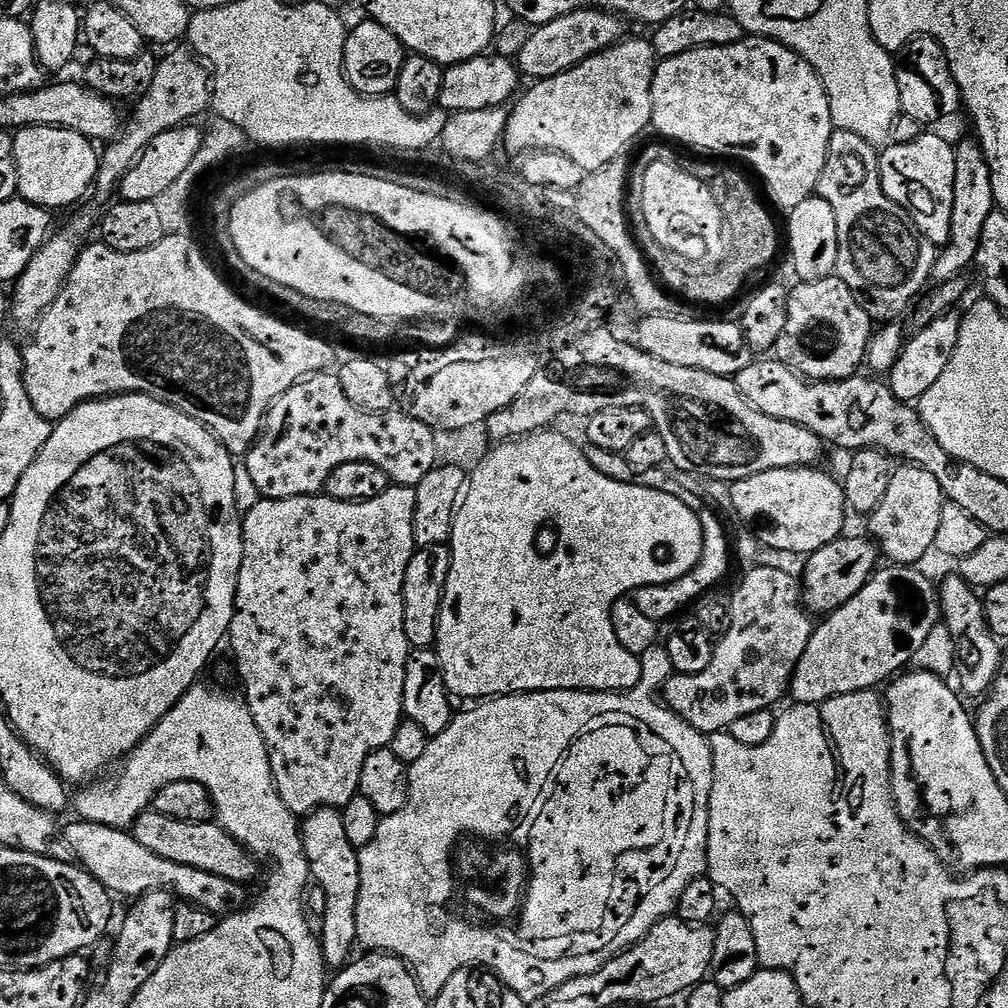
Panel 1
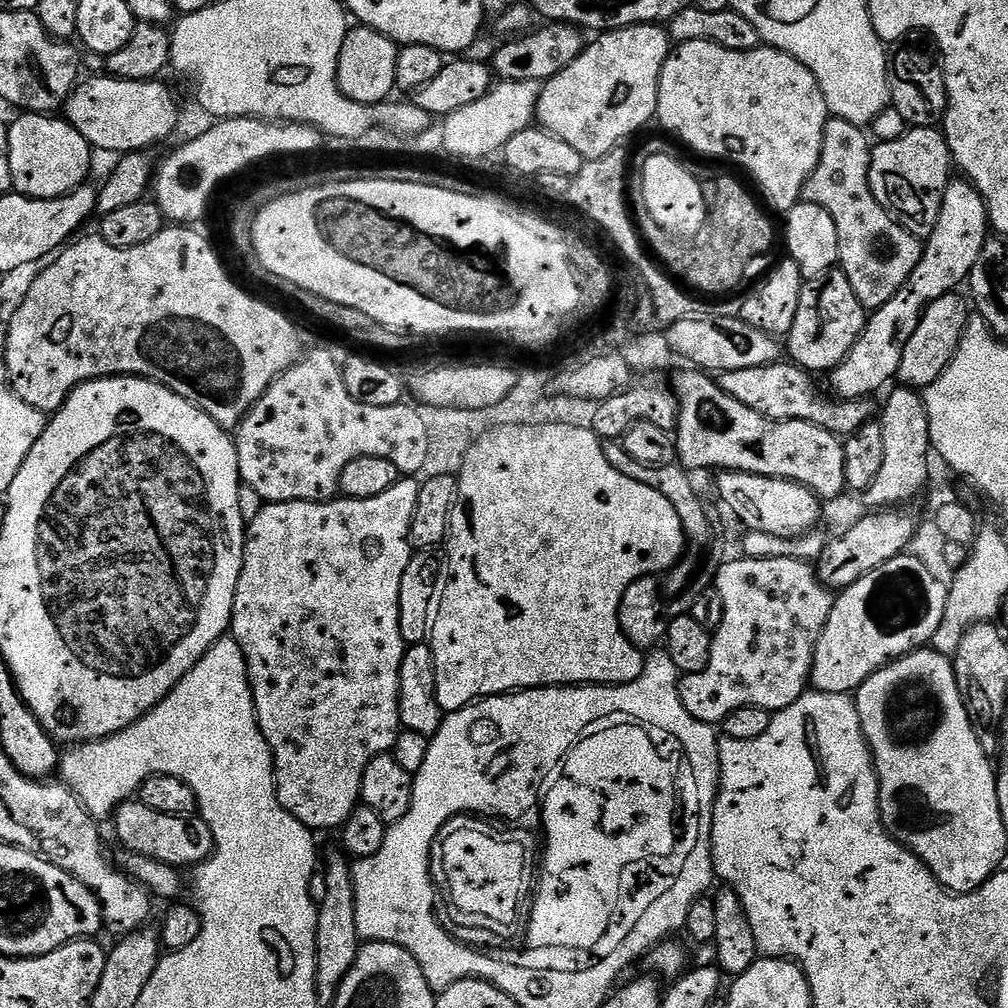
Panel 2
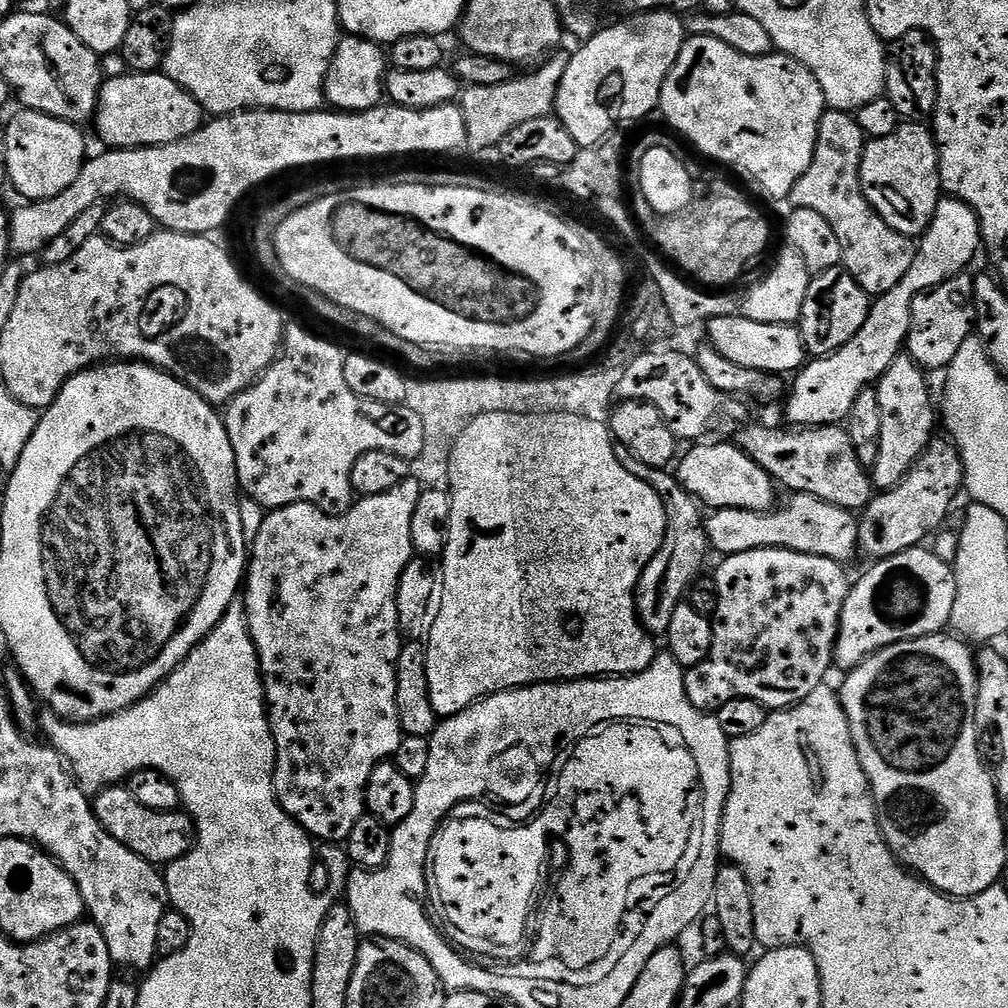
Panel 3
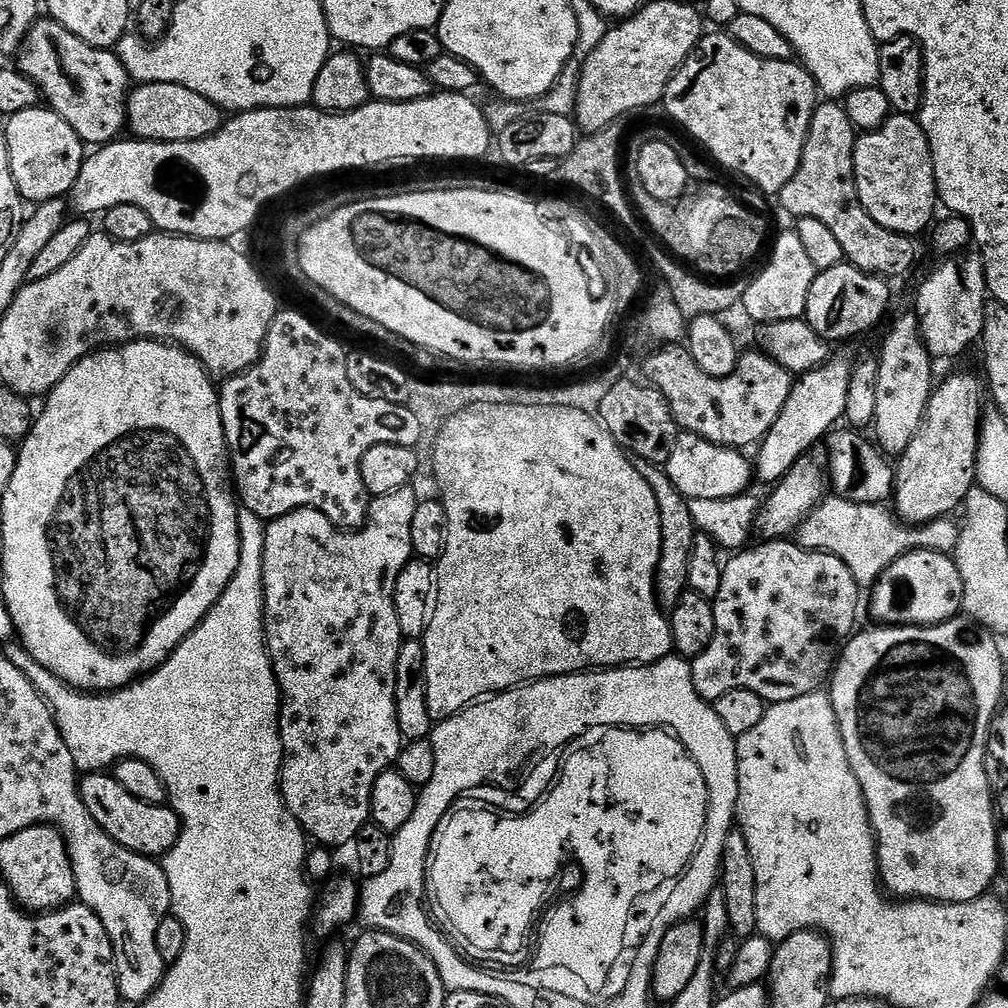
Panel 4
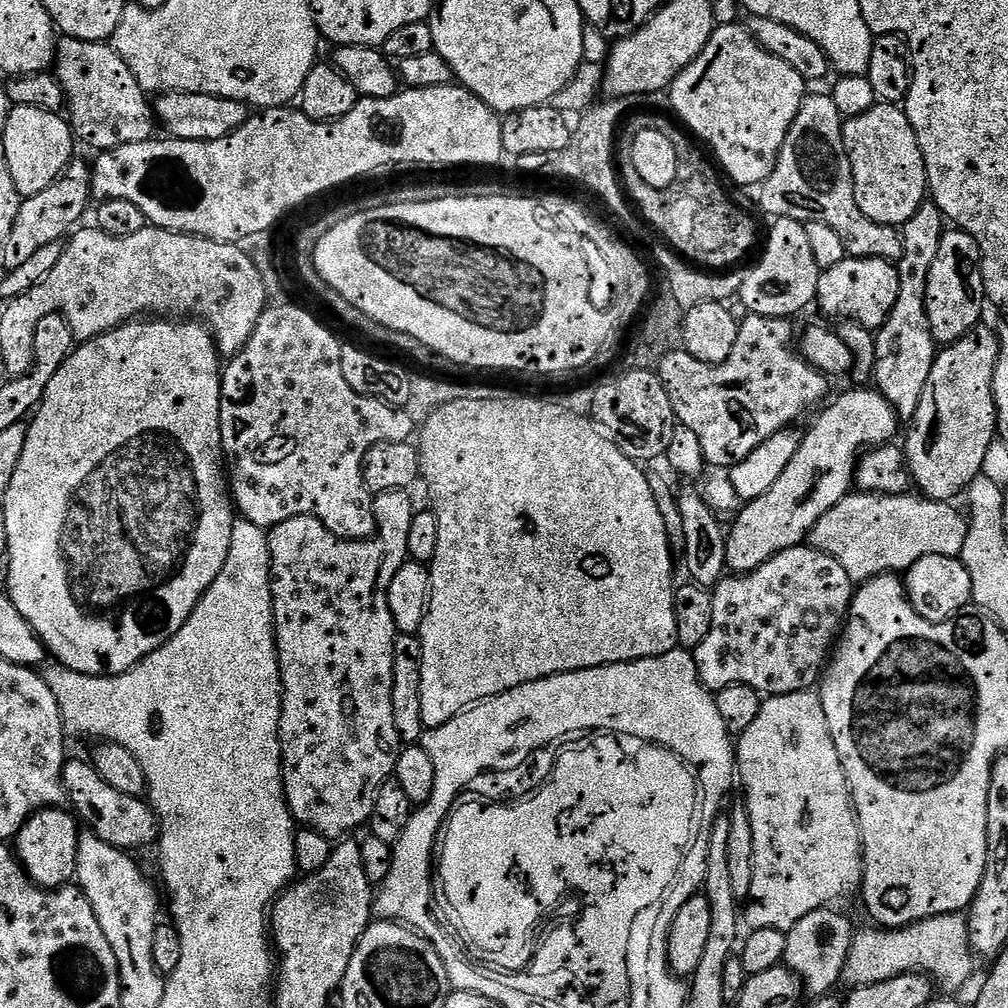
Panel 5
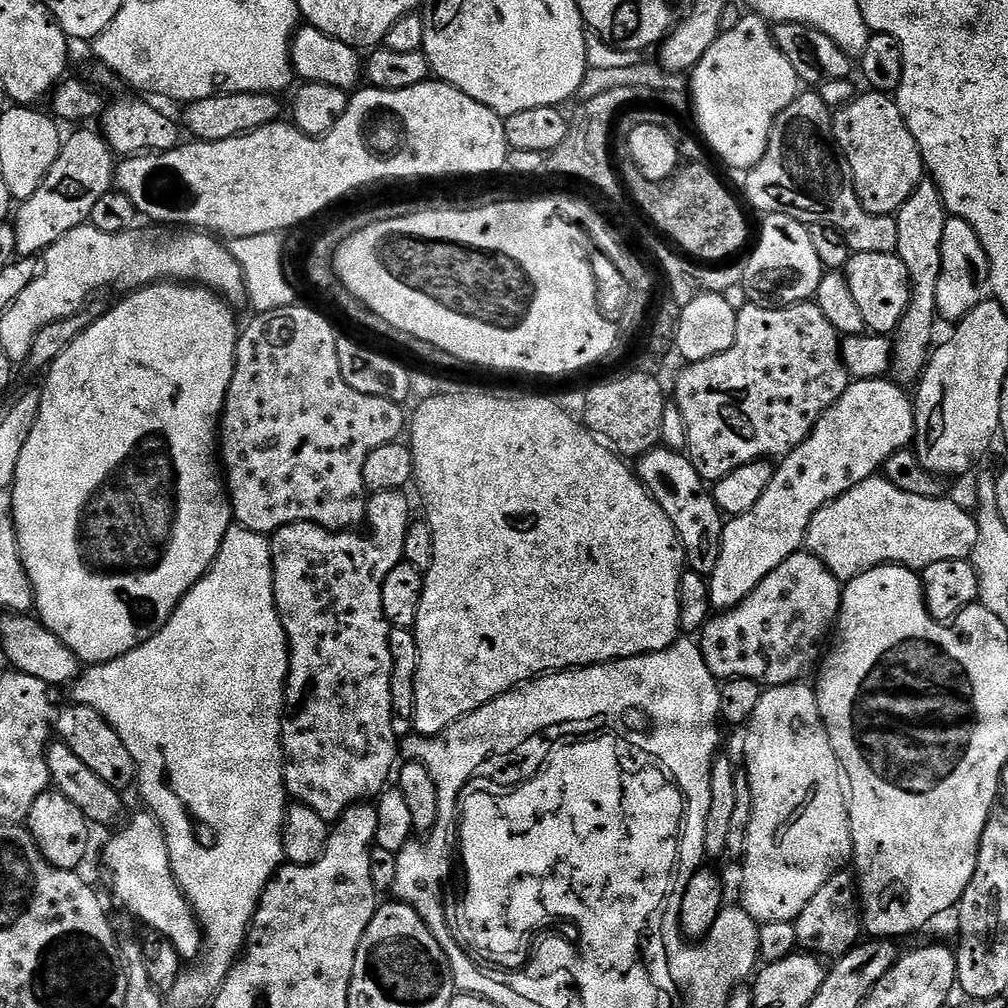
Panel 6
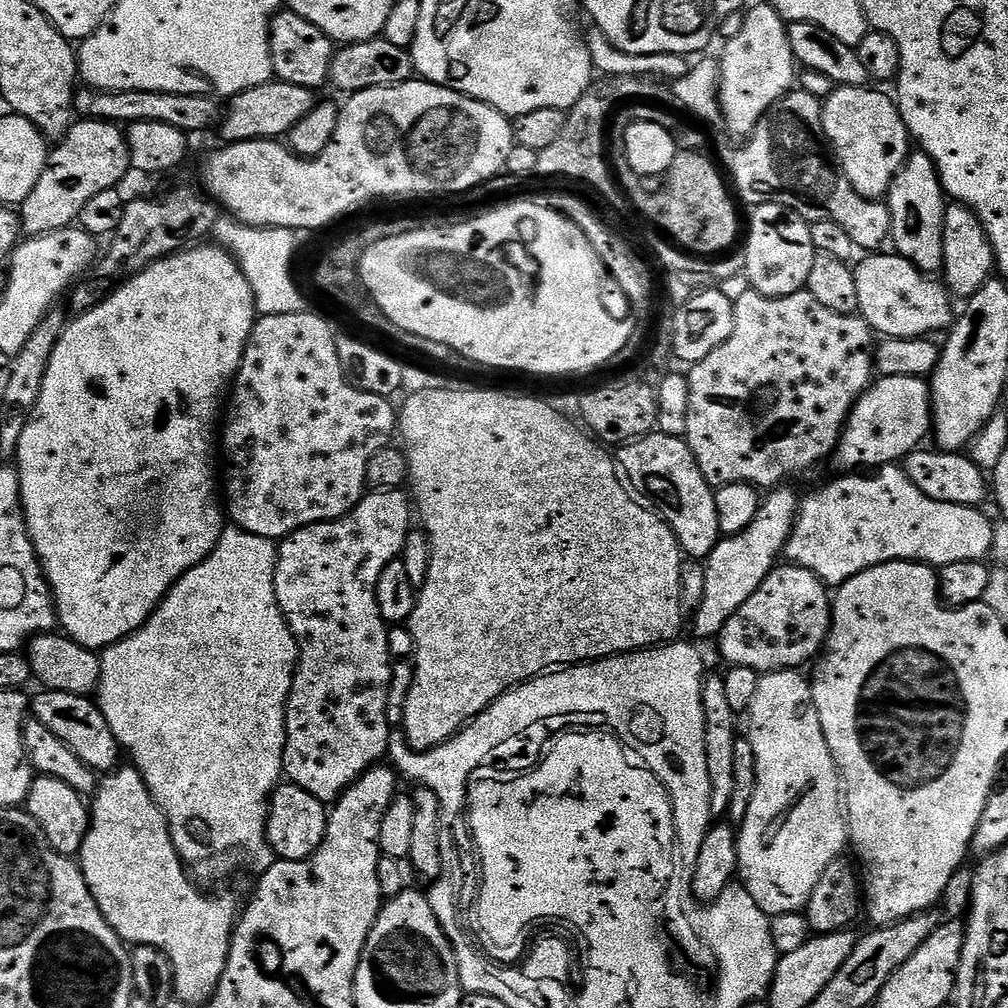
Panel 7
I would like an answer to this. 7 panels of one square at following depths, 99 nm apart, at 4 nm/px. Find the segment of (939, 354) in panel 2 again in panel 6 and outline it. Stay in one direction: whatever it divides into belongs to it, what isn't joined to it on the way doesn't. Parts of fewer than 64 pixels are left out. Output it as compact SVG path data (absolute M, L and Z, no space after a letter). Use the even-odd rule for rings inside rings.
M953 216L942 230L942 270L938 274L938 316L941 321L958 322L986 299L988 287L988 255L974 234L970 222Z

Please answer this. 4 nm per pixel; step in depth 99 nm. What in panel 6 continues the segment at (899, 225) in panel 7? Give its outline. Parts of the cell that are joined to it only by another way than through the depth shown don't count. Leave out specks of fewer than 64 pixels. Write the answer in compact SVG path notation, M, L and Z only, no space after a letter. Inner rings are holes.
M931 179L921 180L920 185L910 194L910 198L903 204L895 215L898 226L898 246L895 255L900 257L901 262L908 271L910 290L910 302L906 314L902 314L902 322L896 327L894 339L892 340L892 366L890 376L895 383L901 386L915 385L920 377L924 375L928 367L930 353L933 351L932 323L938 320L938 274L942 270L942 230L946 226L949 217L944 210L944 203L940 197L939 190Z

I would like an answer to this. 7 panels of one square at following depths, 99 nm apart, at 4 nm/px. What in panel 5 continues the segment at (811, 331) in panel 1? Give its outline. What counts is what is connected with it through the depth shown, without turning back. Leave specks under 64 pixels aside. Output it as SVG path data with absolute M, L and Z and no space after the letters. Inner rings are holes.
M848 256L838 266L830 266L820 273L815 303L828 316L840 320L857 320L862 326L878 330L886 322L890 310L898 302L898 270L896 264L882 258Z

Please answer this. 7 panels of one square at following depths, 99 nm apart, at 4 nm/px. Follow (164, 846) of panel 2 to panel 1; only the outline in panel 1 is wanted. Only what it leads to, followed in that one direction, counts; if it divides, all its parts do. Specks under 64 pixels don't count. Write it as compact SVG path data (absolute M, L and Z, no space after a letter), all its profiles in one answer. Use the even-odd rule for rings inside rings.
M148 810L137 818L136 825L131 825L130 831L132 837L142 842L146 850L158 854L158 858L170 858L170 862L192 866L236 884L250 884L258 874L258 864L253 853L229 835L219 823L178 822L178 818L166 818L166 814Z

